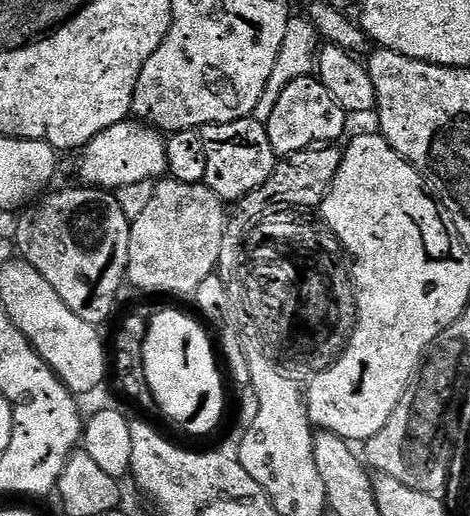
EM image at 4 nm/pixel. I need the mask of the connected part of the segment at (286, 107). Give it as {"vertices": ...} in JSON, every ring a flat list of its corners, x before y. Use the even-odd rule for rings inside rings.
{"vertices":[[309,76,286,84,282,96,278,96,278,104,274,104,274,112,270,112,270,120,266,125,276,155,287,156,325,144,339,143,348,121,349,115,340,107,338,100,334,100,334,96,326,92,319,77]]}

